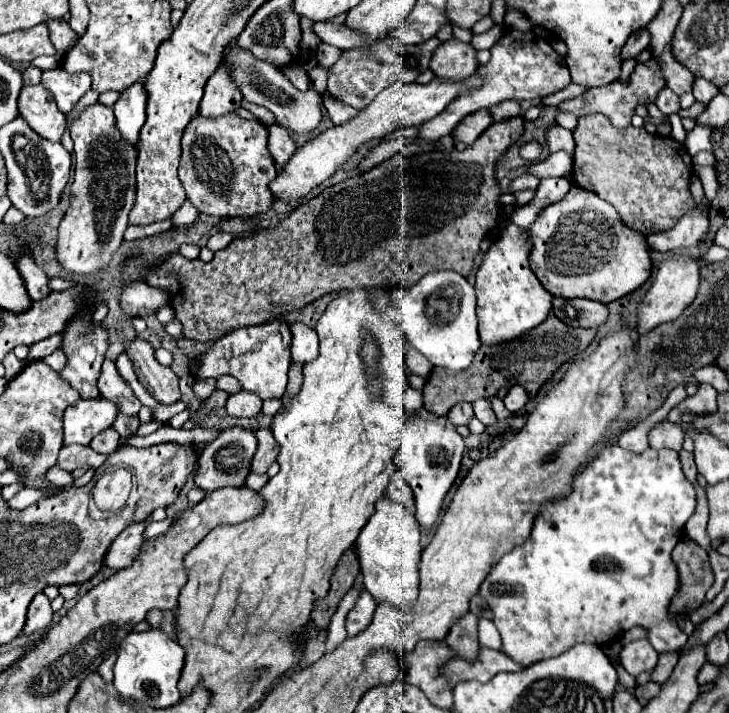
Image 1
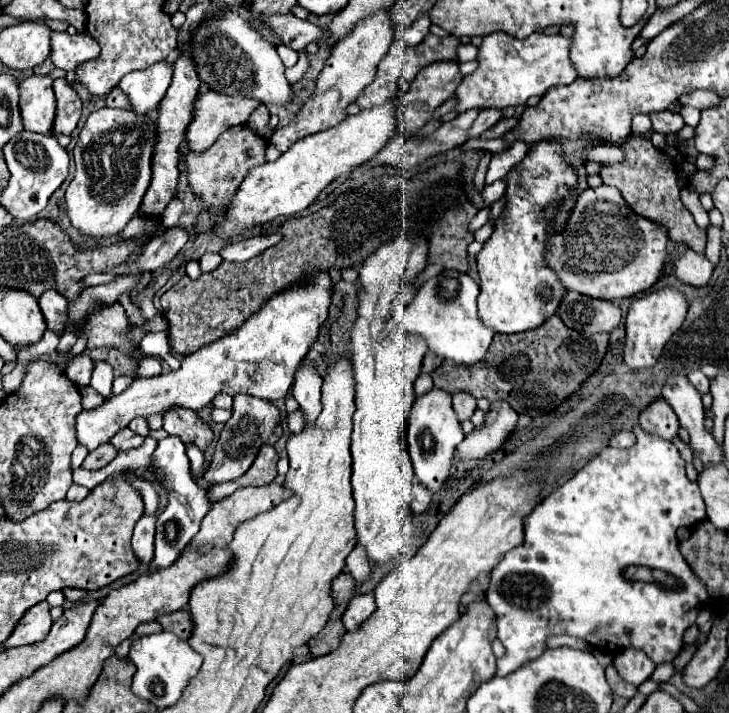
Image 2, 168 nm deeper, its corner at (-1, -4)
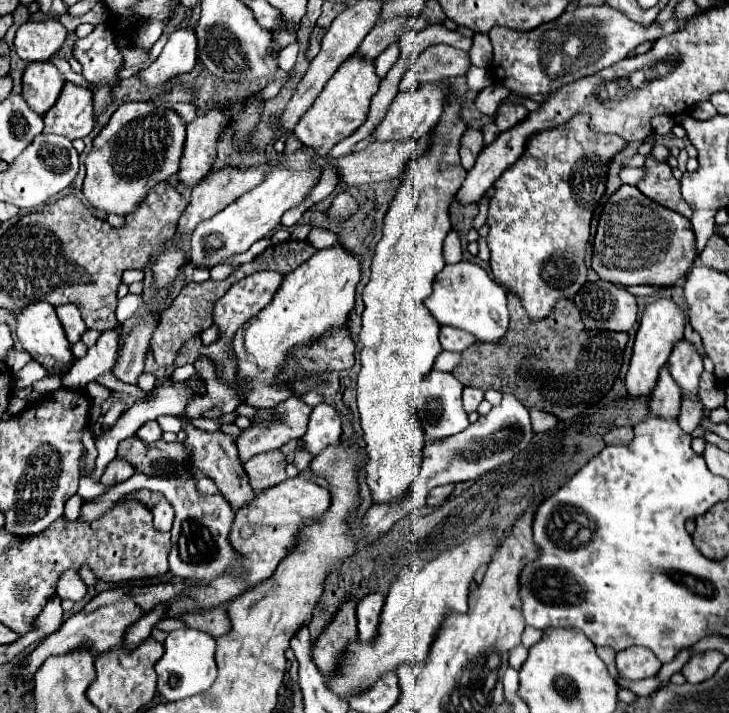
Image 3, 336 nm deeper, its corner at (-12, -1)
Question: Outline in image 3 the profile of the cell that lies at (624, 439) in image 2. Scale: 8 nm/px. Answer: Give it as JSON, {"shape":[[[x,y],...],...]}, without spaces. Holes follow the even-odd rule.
{"shape":[[[620,427],[612,429],[604,435],[604,441],[610,445],[628,445],[634,439],[634,429],[632,427]]]}

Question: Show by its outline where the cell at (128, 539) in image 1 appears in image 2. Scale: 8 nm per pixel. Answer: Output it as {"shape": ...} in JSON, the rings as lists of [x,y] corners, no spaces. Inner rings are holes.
{"shape":[[[141,516],[133,532],[133,550],[139,556],[143,566],[149,566],[153,560],[153,540],[155,540],[155,516]]]}

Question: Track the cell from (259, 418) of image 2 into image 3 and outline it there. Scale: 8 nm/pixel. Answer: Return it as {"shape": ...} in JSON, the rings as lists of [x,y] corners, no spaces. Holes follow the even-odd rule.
{"shape":[[[290,397],[286,401],[282,401],[280,405],[272,407],[272,409],[258,409],[258,413],[254,417],[250,417],[250,427],[244,429],[238,439],[236,439],[236,447],[238,447],[238,455],[240,455],[240,463],[248,463],[252,457],[270,451],[270,449],[280,449],[284,443],[288,443],[290,439],[300,439],[306,433],[306,423],[310,417],[310,407],[304,405],[300,401],[300,397]]]}

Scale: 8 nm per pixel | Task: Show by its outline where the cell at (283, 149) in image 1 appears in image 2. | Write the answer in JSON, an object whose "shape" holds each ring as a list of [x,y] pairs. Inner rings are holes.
{"shape":[[[387,8],[387,10],[371,14],[367,20],[361,20],[361,24],[357,24],[351,34],[347,34],[341,42],[335,44],[335,48],[331,50],[331,56],[325,62],[325,68],[317,76],[317,86],[315,86],[313,96],[303,104],[299,114],[287,126],[275,130],[273,138],[269,140],[275,148],[285,152],[291,144],[305,138],[307,134],[327,130],[331,126],[341,124],[341,120],[347,118],[347,106],[357,100],[357,96],[365,90],[369,82],[373,82],[377,64],[381,62],[381,58],[387,54],[389,46],[393,44],[395,28],[389,22],[391,20],[389,12],[391,10]]]}

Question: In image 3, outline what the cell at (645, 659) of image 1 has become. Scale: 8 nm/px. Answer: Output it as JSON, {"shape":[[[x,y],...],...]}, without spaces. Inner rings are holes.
{"shape":[[[628,647],[620,653],[616,653],[616,665],[618,665],[620,677],[630,679],[630,681],[640,681],[640,679],[652,677],[662,667],[658,657],[646,647]]]}

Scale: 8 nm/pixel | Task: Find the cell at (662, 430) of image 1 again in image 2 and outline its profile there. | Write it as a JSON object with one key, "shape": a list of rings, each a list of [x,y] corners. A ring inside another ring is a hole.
{"shape":[[[661,396],[657,404],[651,404],[649,408],[645,408],[645,412],[641,412],[639,426],[649,434],[657,434],[665,440],[673,440],[679,430],[679,420],[673,408],[669,408],[669,404],[665,404],[665,398]]]}

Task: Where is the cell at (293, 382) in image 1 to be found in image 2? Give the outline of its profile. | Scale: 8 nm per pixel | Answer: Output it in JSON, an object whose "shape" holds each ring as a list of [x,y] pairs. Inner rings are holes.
{"shape":[[[301,410],[287,414],[287,428],[289,428],[289,432],[291,432],[291,434],[301,432],[301,430],[303,430],[303,426],[305,426],[305,422],[303,422],[303,412],[301,412]]]}

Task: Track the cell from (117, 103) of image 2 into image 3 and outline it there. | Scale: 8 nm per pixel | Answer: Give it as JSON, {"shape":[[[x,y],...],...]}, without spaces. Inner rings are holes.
{"shape":[[[176,103],[171,106],[177,114],[186,122],[189,123],[196,118],[196,108],[190,103]]]}

